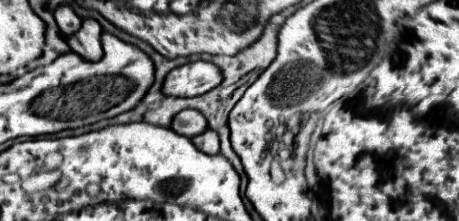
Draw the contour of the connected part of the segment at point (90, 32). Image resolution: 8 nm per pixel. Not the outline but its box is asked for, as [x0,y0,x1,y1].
[66,20,104,62]

